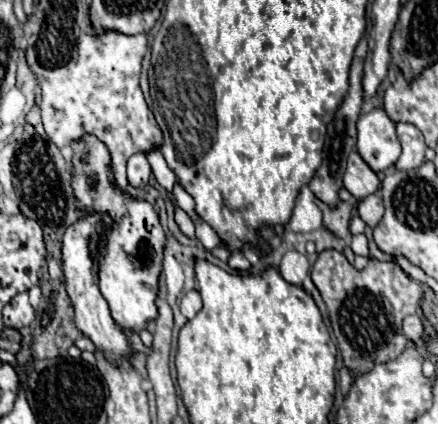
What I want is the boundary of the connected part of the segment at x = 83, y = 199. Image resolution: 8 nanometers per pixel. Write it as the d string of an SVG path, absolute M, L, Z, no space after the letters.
M84 136L84 140L72 144L72 188L78 198L78 208L84 212L108 212L114 220L112 230L102 244L100 252L100 292L110 306L110 314L124 330L142 332L158 316L158 278L162 274L162 258L166 246L166 234L160 226L160 218L152 204L136 200L112 184L108 168L108 148L96 140L96 136Z

